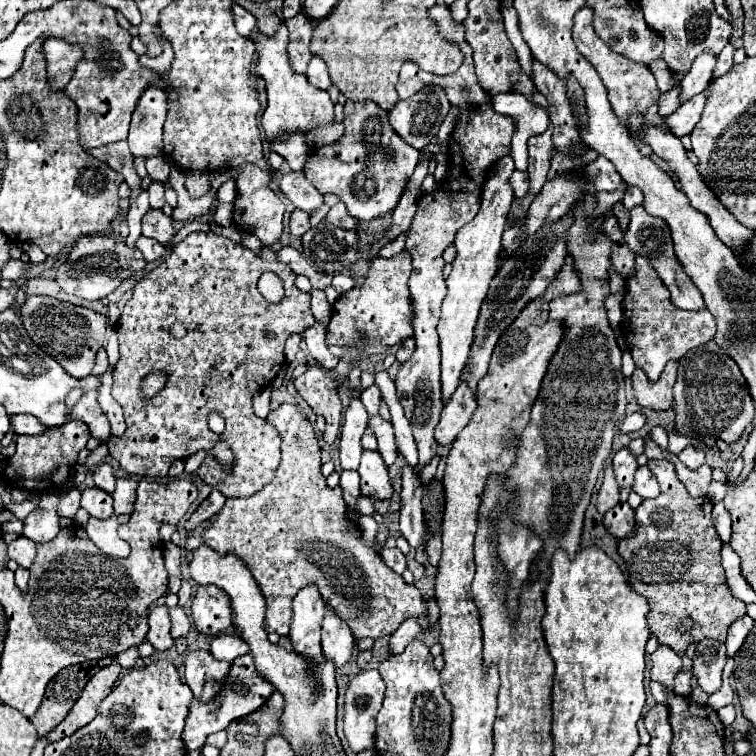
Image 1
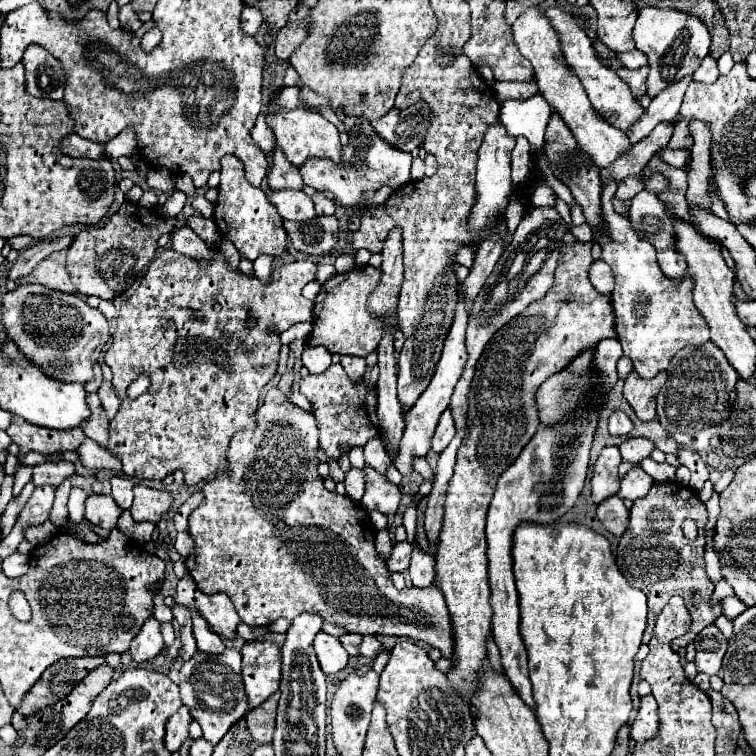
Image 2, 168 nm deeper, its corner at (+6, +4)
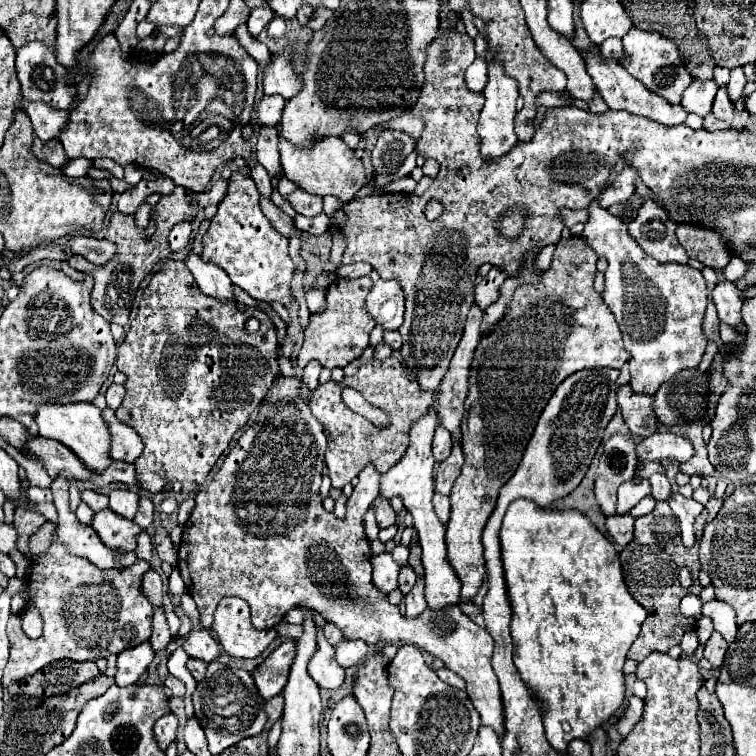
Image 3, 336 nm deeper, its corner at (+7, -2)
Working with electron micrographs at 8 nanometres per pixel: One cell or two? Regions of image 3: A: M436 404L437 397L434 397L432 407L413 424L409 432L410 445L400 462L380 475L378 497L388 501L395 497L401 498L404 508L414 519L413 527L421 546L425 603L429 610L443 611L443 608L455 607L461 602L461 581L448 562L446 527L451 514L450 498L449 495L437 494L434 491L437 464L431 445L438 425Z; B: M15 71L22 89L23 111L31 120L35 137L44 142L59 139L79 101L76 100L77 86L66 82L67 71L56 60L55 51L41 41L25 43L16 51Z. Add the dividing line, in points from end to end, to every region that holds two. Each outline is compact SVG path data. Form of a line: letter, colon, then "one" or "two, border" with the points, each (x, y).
A: two, border (435, 493), (432, 497), (435, 514), (445, 527)
B: two, border (75, 100), (63, 109), (58, 109), (44, 103), (24, 103)

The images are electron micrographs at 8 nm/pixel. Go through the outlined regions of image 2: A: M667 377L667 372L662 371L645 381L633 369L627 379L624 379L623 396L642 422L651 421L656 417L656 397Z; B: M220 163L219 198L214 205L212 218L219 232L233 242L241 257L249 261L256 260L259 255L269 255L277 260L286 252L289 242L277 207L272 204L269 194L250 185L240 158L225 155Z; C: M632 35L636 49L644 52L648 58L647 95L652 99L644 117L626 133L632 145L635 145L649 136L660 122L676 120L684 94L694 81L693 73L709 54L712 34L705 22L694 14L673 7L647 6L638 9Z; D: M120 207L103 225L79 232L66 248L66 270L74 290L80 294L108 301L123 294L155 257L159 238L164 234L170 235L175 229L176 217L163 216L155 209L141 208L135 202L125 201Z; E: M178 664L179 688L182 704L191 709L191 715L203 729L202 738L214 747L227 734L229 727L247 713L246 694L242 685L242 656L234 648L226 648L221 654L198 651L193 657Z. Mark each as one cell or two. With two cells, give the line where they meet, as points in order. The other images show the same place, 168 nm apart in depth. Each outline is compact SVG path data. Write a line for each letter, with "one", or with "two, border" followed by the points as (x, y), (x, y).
A: one
B: one
C: two, border (692, 73), (688, 73), (679, 80), (667, 85), (655, 97), (651, 98)
D: one
E: one

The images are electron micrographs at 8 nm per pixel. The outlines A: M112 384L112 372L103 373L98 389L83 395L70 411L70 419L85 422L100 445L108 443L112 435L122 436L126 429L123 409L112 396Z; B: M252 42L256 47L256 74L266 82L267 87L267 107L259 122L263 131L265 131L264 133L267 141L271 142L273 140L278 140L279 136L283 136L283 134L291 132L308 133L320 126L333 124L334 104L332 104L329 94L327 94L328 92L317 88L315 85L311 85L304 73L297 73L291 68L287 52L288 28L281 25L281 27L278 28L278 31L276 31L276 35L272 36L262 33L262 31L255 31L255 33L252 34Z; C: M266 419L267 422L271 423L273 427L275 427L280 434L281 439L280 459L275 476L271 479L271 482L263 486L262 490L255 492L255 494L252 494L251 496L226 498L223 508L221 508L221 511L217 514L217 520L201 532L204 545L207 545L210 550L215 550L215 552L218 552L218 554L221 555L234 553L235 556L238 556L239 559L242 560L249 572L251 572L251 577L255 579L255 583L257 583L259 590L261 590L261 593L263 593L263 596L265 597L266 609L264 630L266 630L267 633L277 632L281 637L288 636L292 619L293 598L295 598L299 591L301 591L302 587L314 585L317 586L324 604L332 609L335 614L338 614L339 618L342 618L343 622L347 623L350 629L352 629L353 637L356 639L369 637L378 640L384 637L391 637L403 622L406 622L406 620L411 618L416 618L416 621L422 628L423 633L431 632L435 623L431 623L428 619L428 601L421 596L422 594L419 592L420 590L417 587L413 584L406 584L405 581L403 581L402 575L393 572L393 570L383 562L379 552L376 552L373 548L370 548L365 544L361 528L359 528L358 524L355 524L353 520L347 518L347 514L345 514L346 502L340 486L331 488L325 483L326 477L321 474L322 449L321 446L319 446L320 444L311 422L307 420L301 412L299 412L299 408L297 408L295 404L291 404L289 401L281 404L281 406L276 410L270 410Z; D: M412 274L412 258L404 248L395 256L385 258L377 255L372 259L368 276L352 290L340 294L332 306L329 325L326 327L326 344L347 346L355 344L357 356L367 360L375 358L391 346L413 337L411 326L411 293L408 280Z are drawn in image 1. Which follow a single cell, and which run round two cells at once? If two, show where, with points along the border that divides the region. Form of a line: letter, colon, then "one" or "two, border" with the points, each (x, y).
A: two, border (98, 389), (97, 401), (108, 420), (109, 430), (112, 434)
B: one
C: one
D: one

